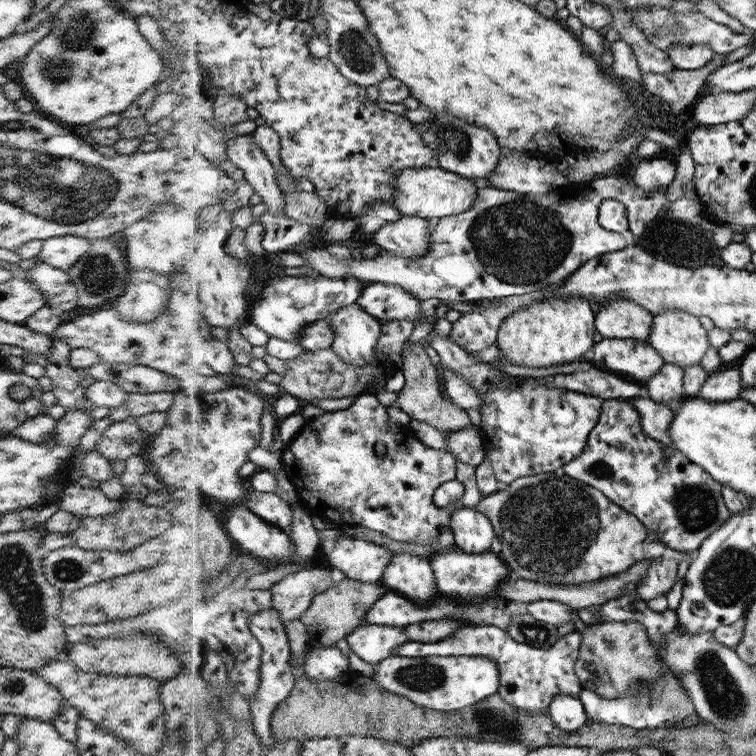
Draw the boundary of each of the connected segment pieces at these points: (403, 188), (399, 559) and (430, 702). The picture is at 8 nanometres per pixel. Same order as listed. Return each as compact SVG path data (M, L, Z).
M438 166L402 170L394 181L396 205L404 215L424 218L442 218L468 211L476 202L478 188L468 178L447 172Z
M396 553L383 578L383 583L393 592L408 599L426 604L436 600L438 585L431 556L424 558L418 554Z
M392 656L375 669L374 680L380 688L437 711L455 711L473 705L495 695L500 688L498 663L486 656L430 656L422 659Z

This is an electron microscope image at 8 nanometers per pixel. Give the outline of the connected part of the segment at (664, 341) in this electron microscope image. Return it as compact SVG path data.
M680 309L666 310L656 314L648 341L666 362L680 365L681 368L700 363L703 356L707 354L708 347L711 346L707 330L702 327L698 317Z

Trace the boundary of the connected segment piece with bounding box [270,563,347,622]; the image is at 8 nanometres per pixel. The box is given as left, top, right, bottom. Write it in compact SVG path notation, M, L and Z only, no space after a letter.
M318 564L310 570L292 573L278 581L270 589L274 607L282 613L282 621L301 619L312 606L314 598L334 588L337 582L347 578L327 564Z

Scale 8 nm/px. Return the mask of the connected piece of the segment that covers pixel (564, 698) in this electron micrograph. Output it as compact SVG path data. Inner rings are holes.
M560 694L552 700L548 708L548 716L552 722L566 733L576 732L586 724L585 699L574 698L570 694Z

